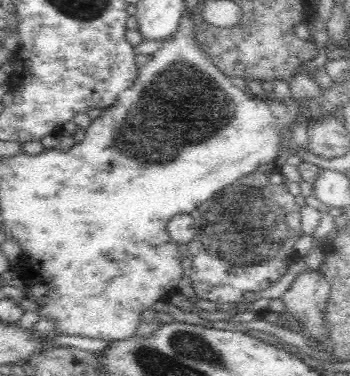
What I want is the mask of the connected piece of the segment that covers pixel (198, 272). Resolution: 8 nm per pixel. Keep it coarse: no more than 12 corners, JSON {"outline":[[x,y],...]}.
{"outline":[[233,183],[190,214],[198,300],[272,287],[303,235],[284,183]]}

